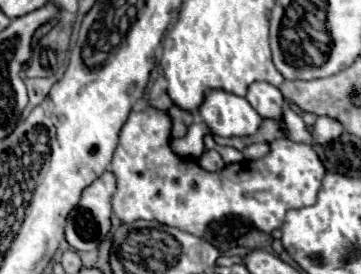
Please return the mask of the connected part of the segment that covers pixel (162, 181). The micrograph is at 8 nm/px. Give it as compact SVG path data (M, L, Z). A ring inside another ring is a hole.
M148 106L140 112L130 112L126 124L120 130L120 142L110 162L110 170L118 178L118 188L112 196L112 208L124 224L136 220L156 220L202 238L214 220L220 220L222 216L242 216L248 218L258 230L272 232L282 228L288 210L306 208L316 202L316 194L322 186L326 170L312 144L294 142L290 138L276 138L270 142L268 156L260 160L244 160L238 164L228 164L218 172L204 172L192 158L180 158L170 150L170 128L172 124L168 114Z

